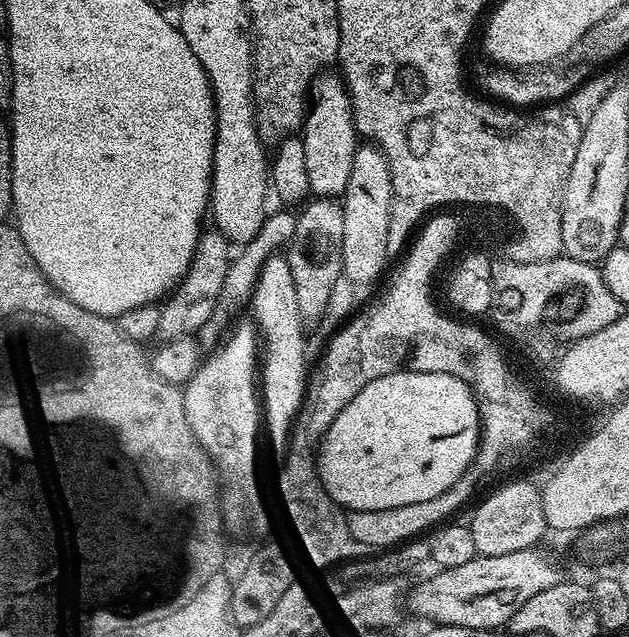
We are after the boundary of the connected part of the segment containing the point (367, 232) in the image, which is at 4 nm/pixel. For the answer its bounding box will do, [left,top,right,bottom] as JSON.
[341,143,391,285]

